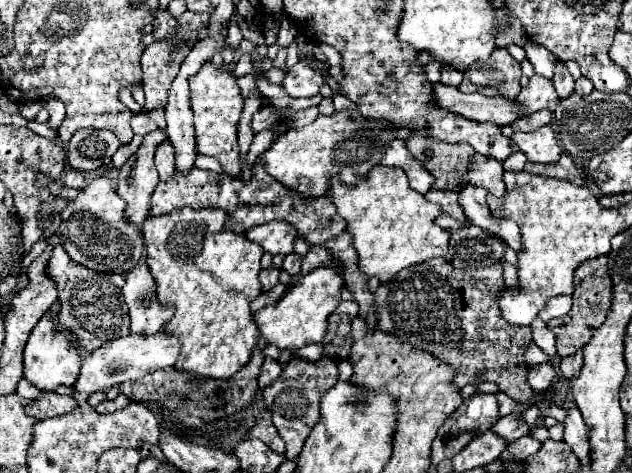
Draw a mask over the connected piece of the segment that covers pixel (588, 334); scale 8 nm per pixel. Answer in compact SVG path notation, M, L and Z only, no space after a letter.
M598 256L592 260L586 260L578 266L576 274L574 274L574 294L572 294L572 310L564 316L564 318L554 318L548 322L548 326L554 330L556 334L556 348L560 356L570 356L576 354L578 350L582 350L588 340L592 338L592 332L604 324L606 314L610 310L612 304L612 282L610 282L610 274L608 274L608 260L606 256Z

